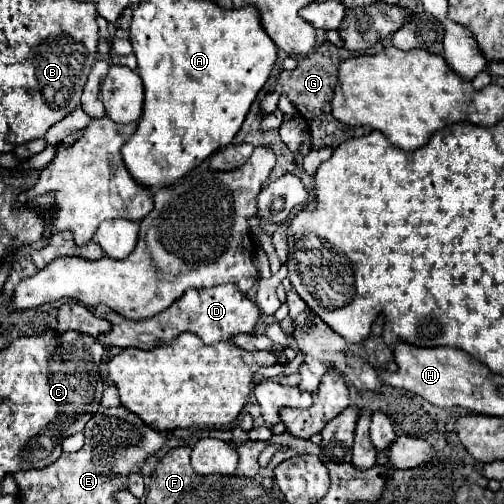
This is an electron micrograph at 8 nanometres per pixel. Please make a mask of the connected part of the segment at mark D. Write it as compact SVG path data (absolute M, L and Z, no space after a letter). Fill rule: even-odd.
M224 283L212 289L188 289L180 299L176 299L166 311L142 319L142 321L132 321L126 319L106 305L98 305L94 309L94 315L110 321L112 331L106 333L100 341L104 345L114 345L114 347L136 347L136 349L152 349L158 343L172 341L184 331L196 333L204 343L218 343L218 341L228 341L230 337L238 333L254 333L256 321L260 317L260 309L256 303L250 301L248 295L244 295L236 285Z

